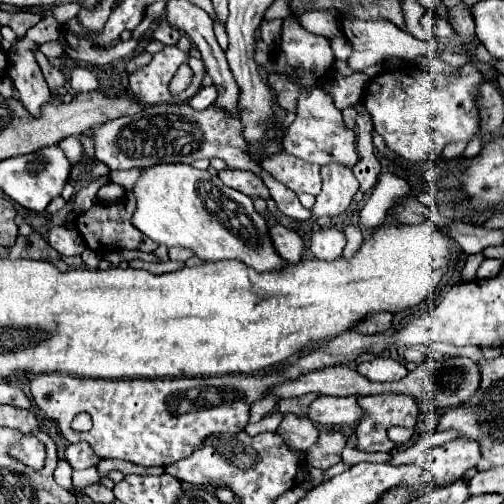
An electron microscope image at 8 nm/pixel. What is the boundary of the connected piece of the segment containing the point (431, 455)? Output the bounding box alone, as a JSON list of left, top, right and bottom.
[421,436,481,486]

